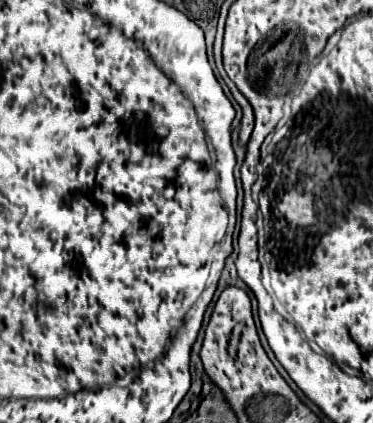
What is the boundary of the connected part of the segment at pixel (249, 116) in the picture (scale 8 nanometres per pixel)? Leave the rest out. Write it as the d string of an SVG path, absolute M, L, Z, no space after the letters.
M228 82L228 88L230 88L230 92L232 92L232 96L234 96L234 100L240 104L240 108L242 108L242 128L240 128L240 144L246 144L248 142L248 138L250 138L250 134L252 134L252 128L254 128L254 112L252 112L252 106L250 106L250 102L240 94L240 90L232 84L232 82Z

